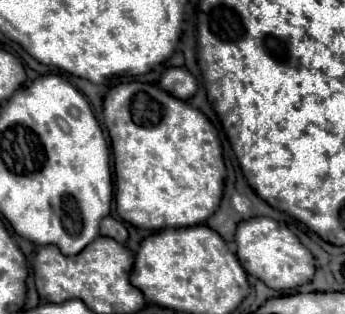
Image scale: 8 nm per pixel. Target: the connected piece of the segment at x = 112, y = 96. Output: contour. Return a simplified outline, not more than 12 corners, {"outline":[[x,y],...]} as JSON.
{"outline":[[145,82],[103,122],[117,214],[183,228],[219,206],[225,164],[201,110]]}

